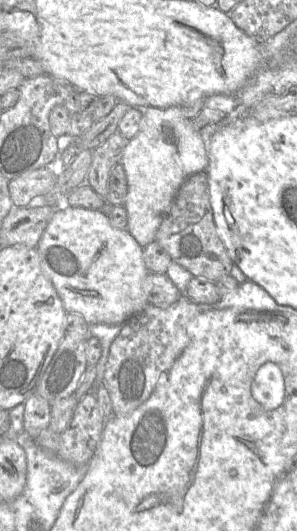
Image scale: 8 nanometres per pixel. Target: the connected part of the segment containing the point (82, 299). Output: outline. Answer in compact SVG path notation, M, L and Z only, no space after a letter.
M61 205L36 250L65 310L81 315L88 324L123 325L147 307L143 248L127 230L113 228L103 211Z

